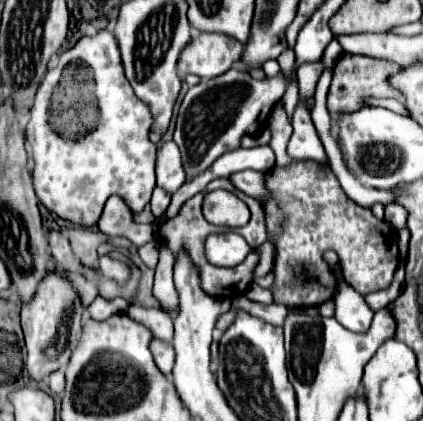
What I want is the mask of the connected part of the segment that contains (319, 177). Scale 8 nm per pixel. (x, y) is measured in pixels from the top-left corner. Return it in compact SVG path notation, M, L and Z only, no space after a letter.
M305 160L285 170L269 170L265 174L269 200L261 202L265 210L267 238L275 244L275 284L273 302L293 308L311 308L335 296L337 280L331 276L323 254L335 250L341 258L347 284L359 294L389 288L399 264L395 230L377 220L371 210L357 206L341 190L335 174L317 162Z

